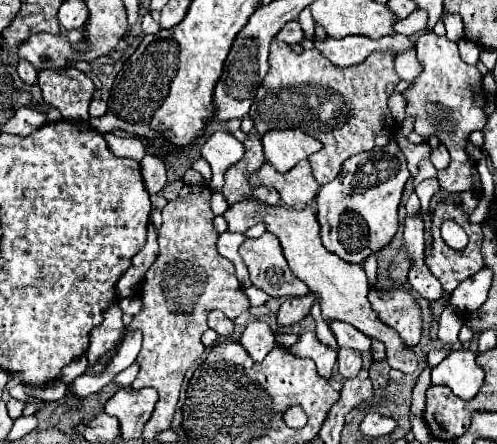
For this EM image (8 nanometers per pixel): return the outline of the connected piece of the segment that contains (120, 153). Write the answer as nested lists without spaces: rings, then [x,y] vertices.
[[[112,132],[103,134],[109,149],[117,155],[117,157],[131,157],[135,161],[141,161],[145,157],[145,145],[141,139],[137,137],[115,137]]]

